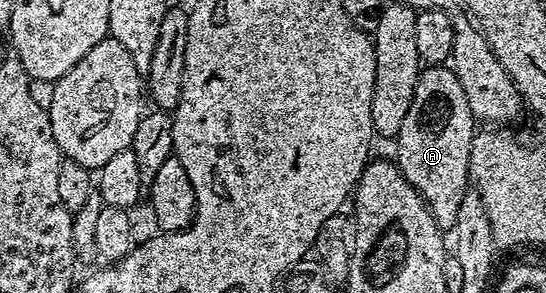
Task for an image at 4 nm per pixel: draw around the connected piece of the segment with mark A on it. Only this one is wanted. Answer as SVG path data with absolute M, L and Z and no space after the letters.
M449 64L425 66L418 74L412 107L404 115L393 156L399 171L416 187L443 231L456 230L460 203L464 203L464 195L471 188L470 156L475 136L472 107L468 107L464 87L460 87L453 68Z

